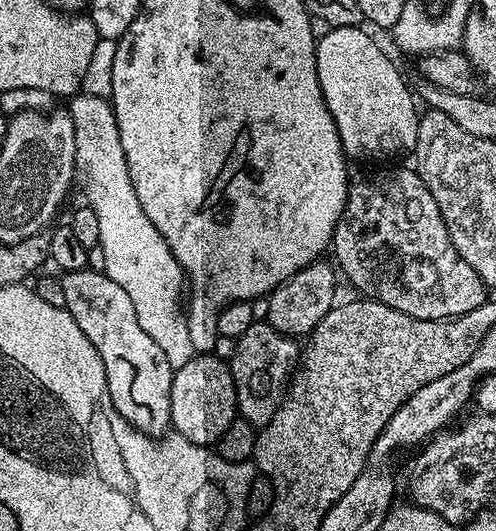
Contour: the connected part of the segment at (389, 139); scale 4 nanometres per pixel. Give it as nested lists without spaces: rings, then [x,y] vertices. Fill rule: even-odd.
[[[354,25],[328,28],[327,34],[324,37],[322,34],[315,42],[317,79],[321,83],[325,107],[329,115],[333,115],[333,123],[337,123],[337,135],[341,139],[343,152],[352,162],[375,160],[375,163],[387,163],[391,161],[390,157],[399,157],[402,153],[414,154],[421,113],[415,110],[417,97],[413,89],[407,86],[398,67],[387,58],[386,51],[366,31],[366,28]]]

